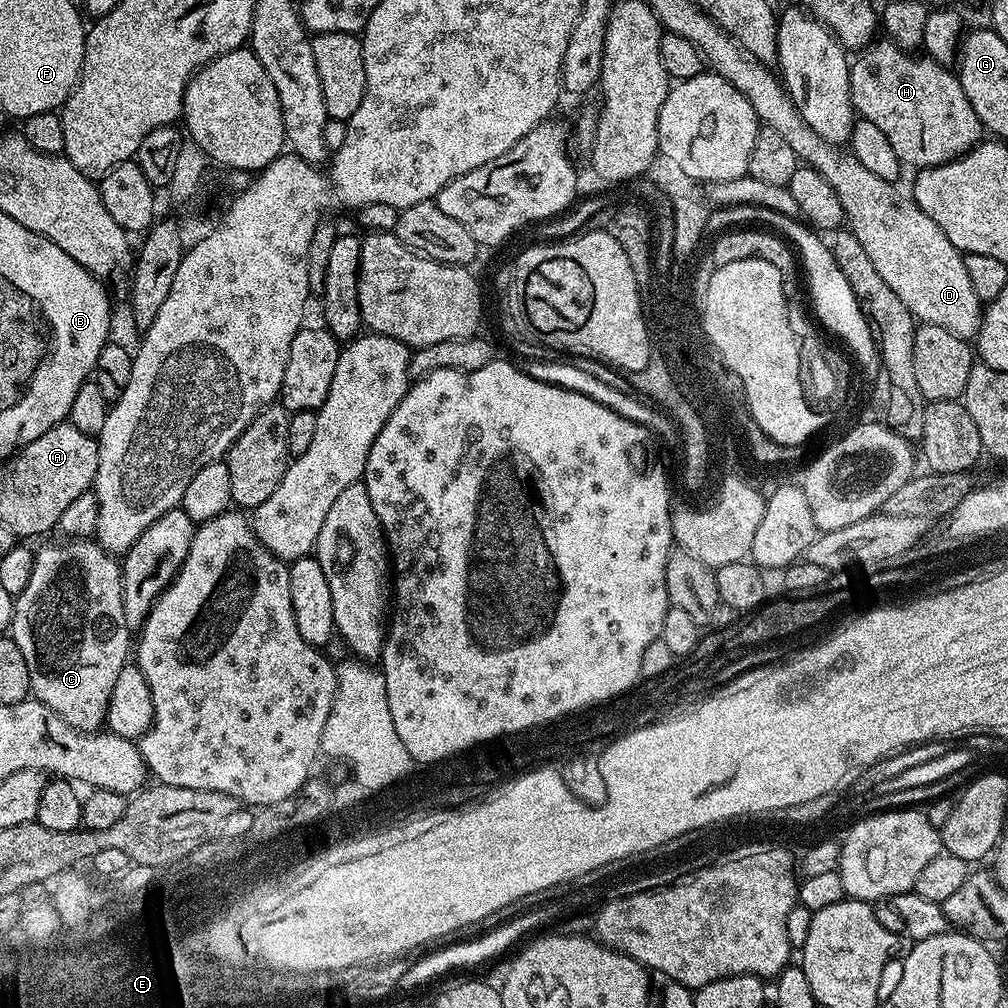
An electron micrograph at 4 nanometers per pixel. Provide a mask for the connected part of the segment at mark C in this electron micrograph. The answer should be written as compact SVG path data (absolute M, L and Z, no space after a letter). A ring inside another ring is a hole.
M64 538L61 541L61 544L35 549L30 586L15 597L12 606L10 635L26 657L31 695L50 706L50 710L54 710L54 714L61 716L71 728L79 728L81 732L99 732L108 718L114 682L118 682L122 666L130 660L130 630L126 626L126 610L122 606L122 564L95 539Z

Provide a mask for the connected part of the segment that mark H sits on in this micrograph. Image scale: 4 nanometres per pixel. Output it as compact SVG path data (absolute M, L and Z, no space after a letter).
M887 38L873 40L857 56L860 57L857 60L855 57L850 64L852 107L859 119L874 122L874 126L882 130L882 135L890 141L894 154L898 154L901 165L913 164L913 169L916 170L933 168L965 156L974 145L980 143L980 119L978 114L974 114L974 106L970 106L970 98L966 98L966 90L962 90L960 77L955 71L934 62L929 56L899 48L893 40Z

